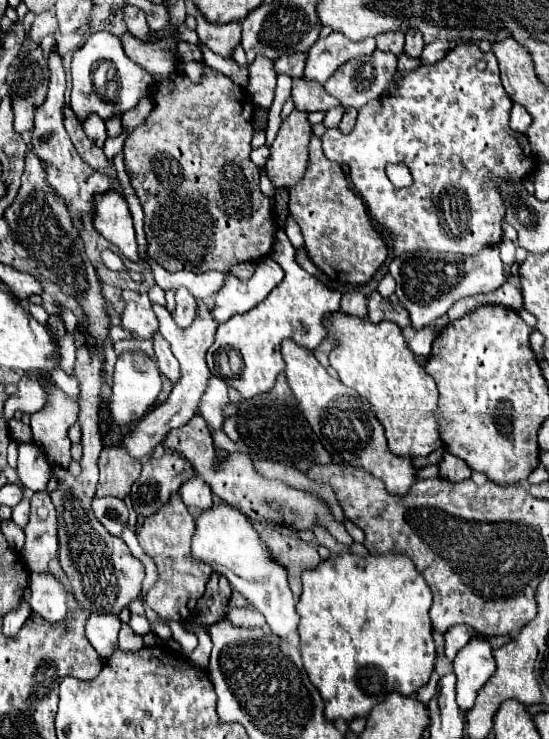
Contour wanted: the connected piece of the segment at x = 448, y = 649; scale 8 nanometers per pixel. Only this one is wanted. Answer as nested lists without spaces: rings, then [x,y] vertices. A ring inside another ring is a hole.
[[[458,624],[454,628],[450,628],[446,634],[444,634],[444,640],[446,640],[446,646],[444,646],[444,652],[446,652],[446,658],[448,660],[454,660],[454,656],[458,654],[458,650],[462,646],[466,646],[478,632],[466,624]]]

